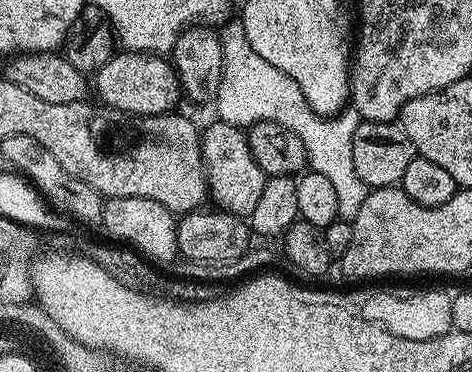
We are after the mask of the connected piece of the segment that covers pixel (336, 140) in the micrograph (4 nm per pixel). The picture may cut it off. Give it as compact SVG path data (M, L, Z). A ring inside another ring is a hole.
M243 20L228 21L219 34L222 43L222 83L218 83L214 98L215 116L241 127L269 121L278 123L278 127L286 131L294 131L294 135L302 139L302 147L306 147L311 172L326 175L334 186L334 192L338 194L339 220L353 221L370 192L368 185L358 179L358 171L354 171L354 131L361 122L358 111L348 107L335 117L321 117L313 111L294 79L278 71L278 67L270 67L270 63L266 63L266 59L262 59L262 55L250 47Z

